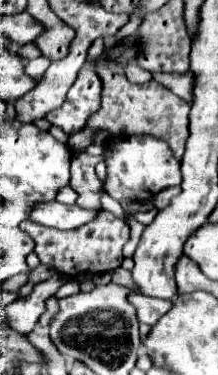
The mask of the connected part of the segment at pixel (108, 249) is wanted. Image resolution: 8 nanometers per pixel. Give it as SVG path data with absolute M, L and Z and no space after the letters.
M102 211L94 221L90 221L90 225L82 225L68 231L42 227L29 219L22 221L19 227L34 239L40 263L50 269L56 269L62 275L114 271L122 265L122 247L130 239L130 227L126 225L126 221L114 217L108 211Z

